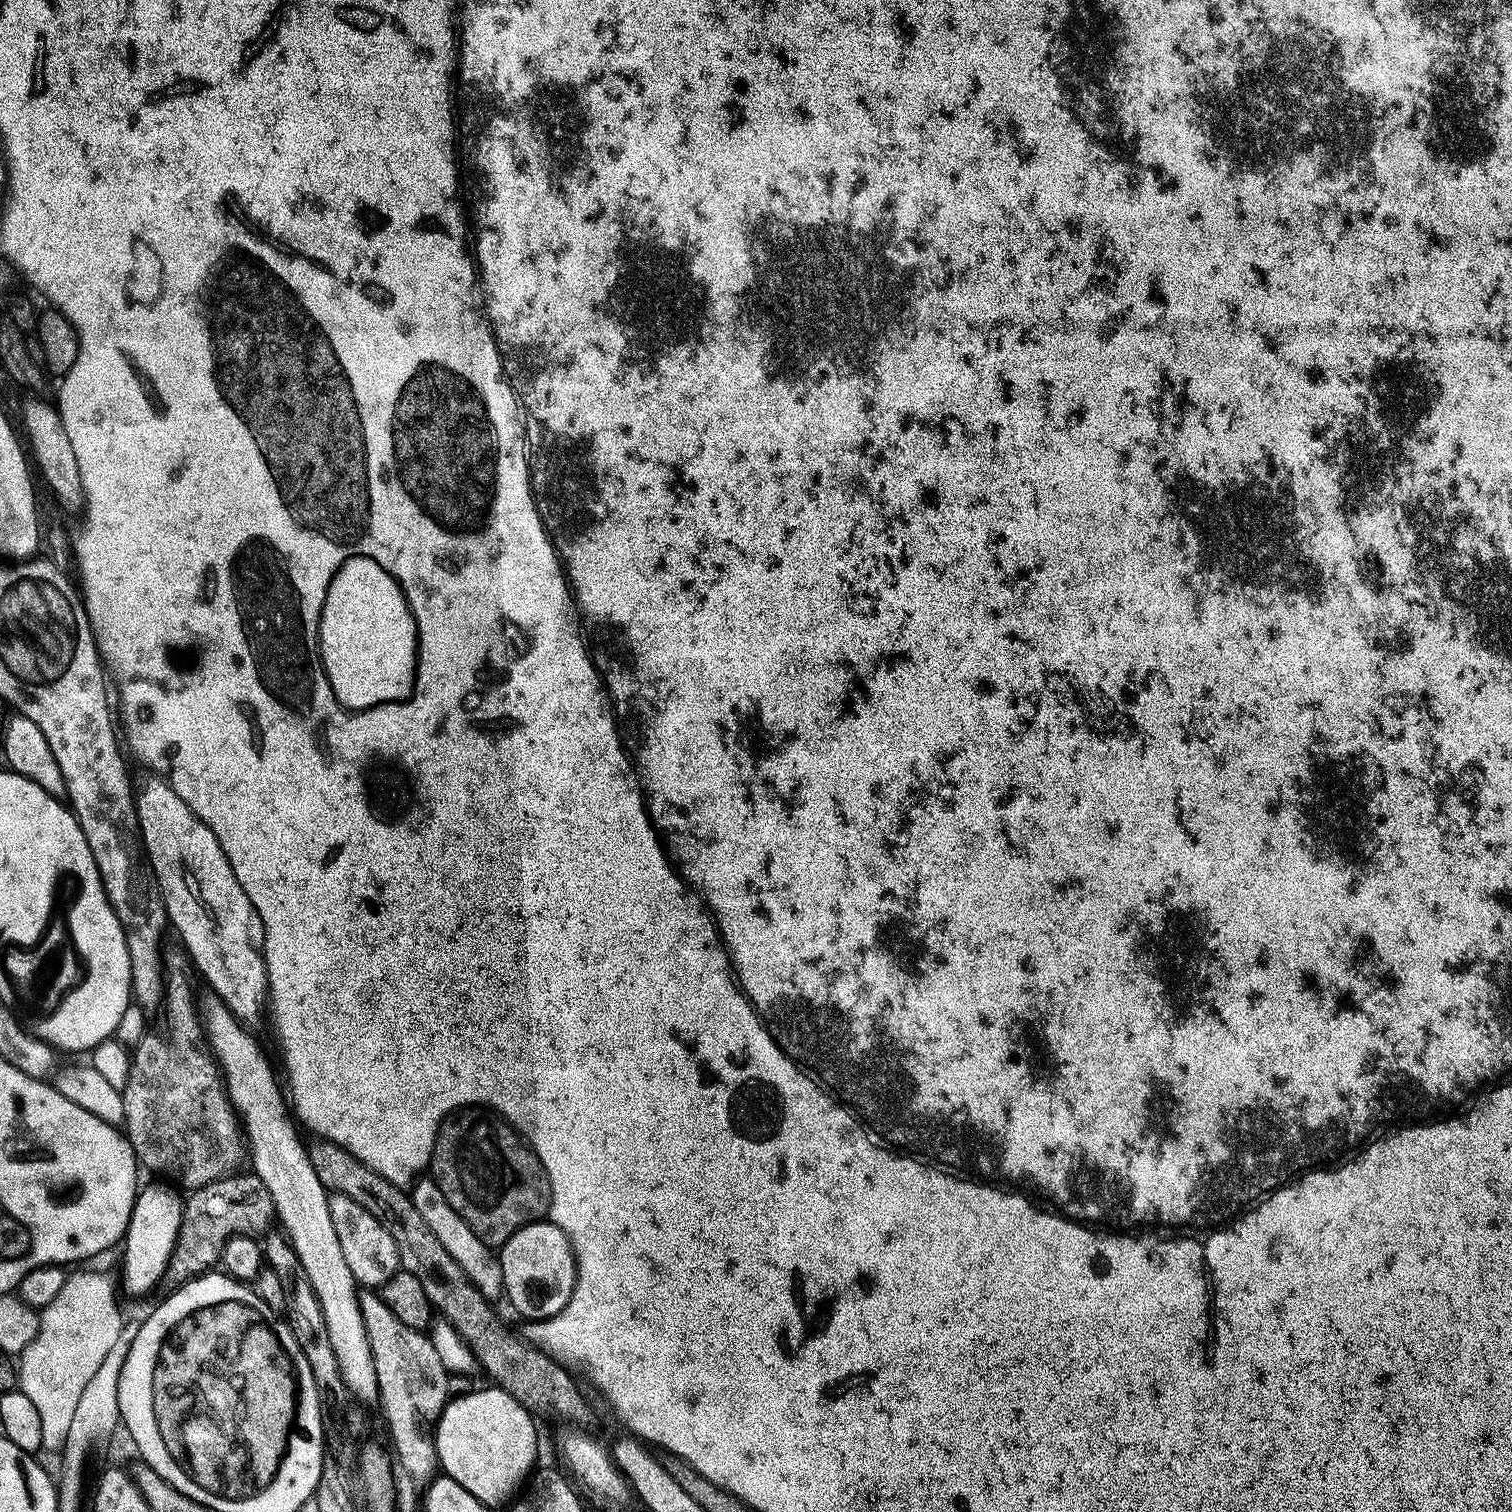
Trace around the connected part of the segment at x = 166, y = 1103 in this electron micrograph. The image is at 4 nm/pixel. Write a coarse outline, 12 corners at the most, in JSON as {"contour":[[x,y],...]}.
{"contour":[[169,951],[164,1036],[131,1053],[123,1127],[181,1189],[223,1181],[242,1128]]}

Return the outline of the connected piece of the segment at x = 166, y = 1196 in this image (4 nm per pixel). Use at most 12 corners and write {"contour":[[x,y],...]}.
{"contour":[[146,1187],[124,1248],[122,1288],[144,1296],[169,1271],[185,1197]]}

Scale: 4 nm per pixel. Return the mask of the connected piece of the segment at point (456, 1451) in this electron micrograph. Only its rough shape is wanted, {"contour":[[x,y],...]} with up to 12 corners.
{"contour":[[505,1391],[449,1401],[443,1473],[497,1510],[533,1473],[533,1413]]}

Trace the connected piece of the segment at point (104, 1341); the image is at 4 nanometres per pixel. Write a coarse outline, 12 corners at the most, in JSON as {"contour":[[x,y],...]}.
{"contour":[[72,1272],[18,1388],[59,1453],[125,1317],[118,1280]]}

